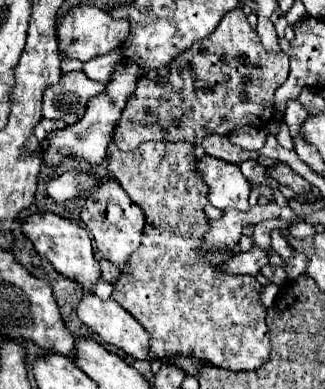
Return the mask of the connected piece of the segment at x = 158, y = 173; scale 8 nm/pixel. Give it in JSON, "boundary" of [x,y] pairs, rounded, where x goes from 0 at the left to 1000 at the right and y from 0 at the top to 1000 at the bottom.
{"boundary":[[[446,365],[403,391],[348,386],[335,396],[342,447],[366,463],[378,488],[446,545],[452,560],[434,632],[422,648],[409,648],[409,658],[397,658],[385,699],[372,699],[354,720],[342,766],[366,776],[403,812],[415,812],[415,823],[428,823],[434,838],[465,859],[465,905],[483,920],[575,910],[631,920],[692,951],[785,951],[822,931],[834,900],[815,833],[815,787],[797,771],[803,730],[778,710],[711,710],[662,684],[643,684],[655,648],[637,658],[606,653],[606,638],[625,627],[625,602],[643,581],[625,545],[625,514],[637,512],[640,491],[631,491],[637,481],[606,447],[600,422],[597,373],[582,365]]]}

